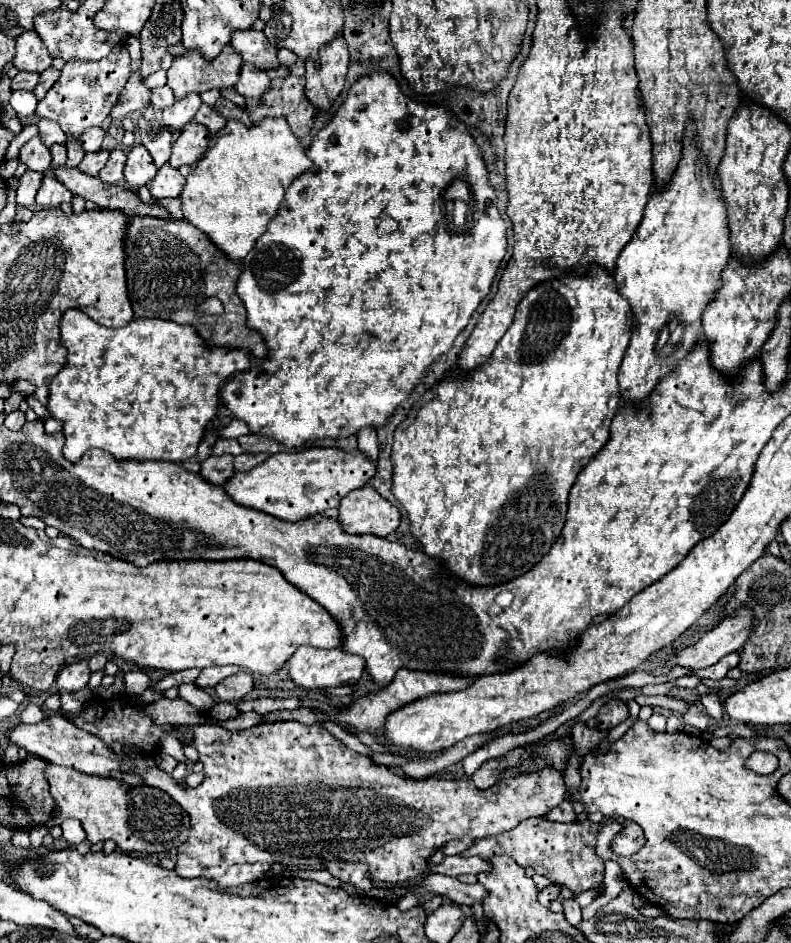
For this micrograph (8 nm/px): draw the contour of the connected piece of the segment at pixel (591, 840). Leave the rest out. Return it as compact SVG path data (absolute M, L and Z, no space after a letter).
M546 818L538 820L524 820L518 824L518 828L508 830L500 836L488 836L482 840L474 840L474 844L464 850L460 856L510 856L514 862L518 862L522 868L534 868L536 874L546 876L550 882L566 886L568 890L580 894L588 888L596 888L602 884L604 878L604 862L596 856L596 836L598 836L600 824L590 822L588 818L584 822L550 822Z

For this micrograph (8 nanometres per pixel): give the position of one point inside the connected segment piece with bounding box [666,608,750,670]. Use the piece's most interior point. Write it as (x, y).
(727, 636)

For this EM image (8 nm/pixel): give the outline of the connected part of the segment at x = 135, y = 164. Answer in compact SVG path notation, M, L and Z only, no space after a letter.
M136 144L130 152L128 152L128 162L124 168L124 180L126 186L132 192L138 192L142 186L146 186L156 174L156 166L152 162L152 156L148 154L146 148L142 148L142 144Z

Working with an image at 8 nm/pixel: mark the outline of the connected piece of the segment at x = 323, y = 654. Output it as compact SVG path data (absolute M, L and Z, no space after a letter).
M302 646L288 660L290 678L306 690L328 686L350 686L358 682L362 670L364 660L340 648L324 650Z

